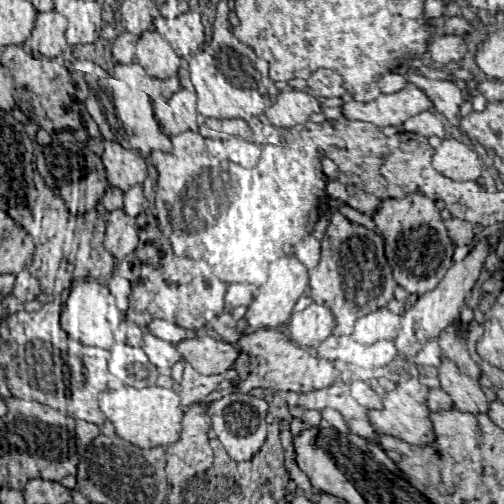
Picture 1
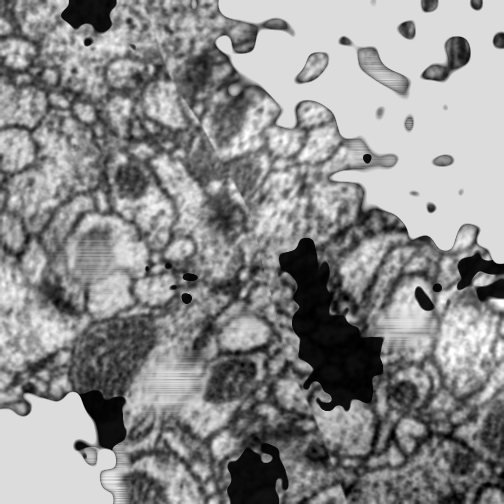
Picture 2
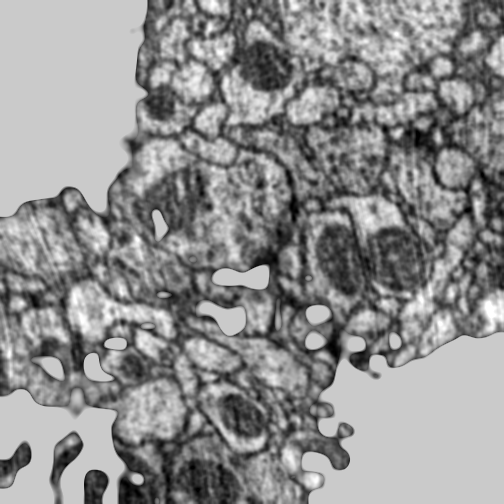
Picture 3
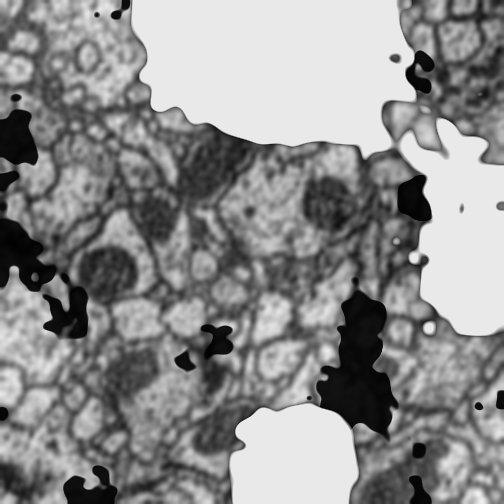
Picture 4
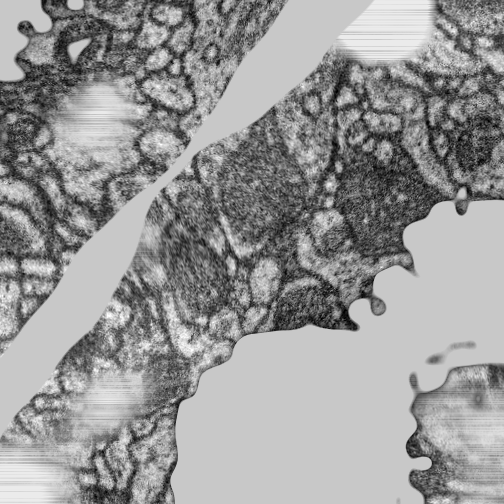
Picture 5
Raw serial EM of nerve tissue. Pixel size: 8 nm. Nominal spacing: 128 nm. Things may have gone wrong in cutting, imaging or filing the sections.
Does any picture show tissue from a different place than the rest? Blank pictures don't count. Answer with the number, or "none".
5

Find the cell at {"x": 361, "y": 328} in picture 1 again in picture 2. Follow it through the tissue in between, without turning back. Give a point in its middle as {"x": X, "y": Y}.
{"x": 108, "y": 298}

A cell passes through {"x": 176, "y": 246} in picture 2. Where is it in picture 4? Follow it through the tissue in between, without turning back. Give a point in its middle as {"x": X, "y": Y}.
{"x": 203, "y": 265}

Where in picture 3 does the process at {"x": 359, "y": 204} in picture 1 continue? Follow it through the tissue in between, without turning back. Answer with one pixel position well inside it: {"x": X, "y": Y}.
{"x": 307, "y": 182}

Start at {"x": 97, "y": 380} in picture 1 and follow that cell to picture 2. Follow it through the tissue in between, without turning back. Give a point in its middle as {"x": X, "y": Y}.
{"x": 462, "y": 352}

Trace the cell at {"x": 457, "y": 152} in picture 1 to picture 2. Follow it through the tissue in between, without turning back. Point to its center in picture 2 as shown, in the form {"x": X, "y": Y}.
{"x": 15, "y": 144}

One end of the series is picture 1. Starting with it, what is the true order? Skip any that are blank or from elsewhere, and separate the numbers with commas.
1, 3, 4, 2

